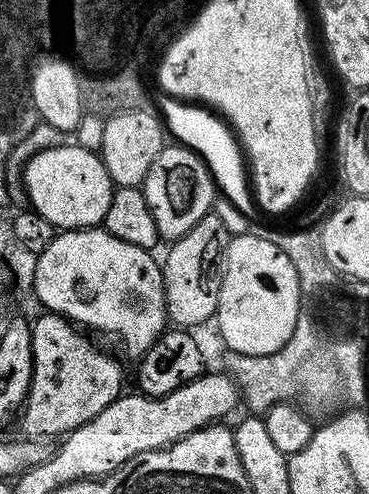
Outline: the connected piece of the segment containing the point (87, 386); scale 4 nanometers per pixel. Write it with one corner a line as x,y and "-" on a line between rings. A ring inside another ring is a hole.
42,313
31,319
32,381
21,408
23,431
27,437
63,437
85,425
112,401
124,394
123,375
119,371
78,371
78,359
99,359
103,351
94,347
78,331
70,318

